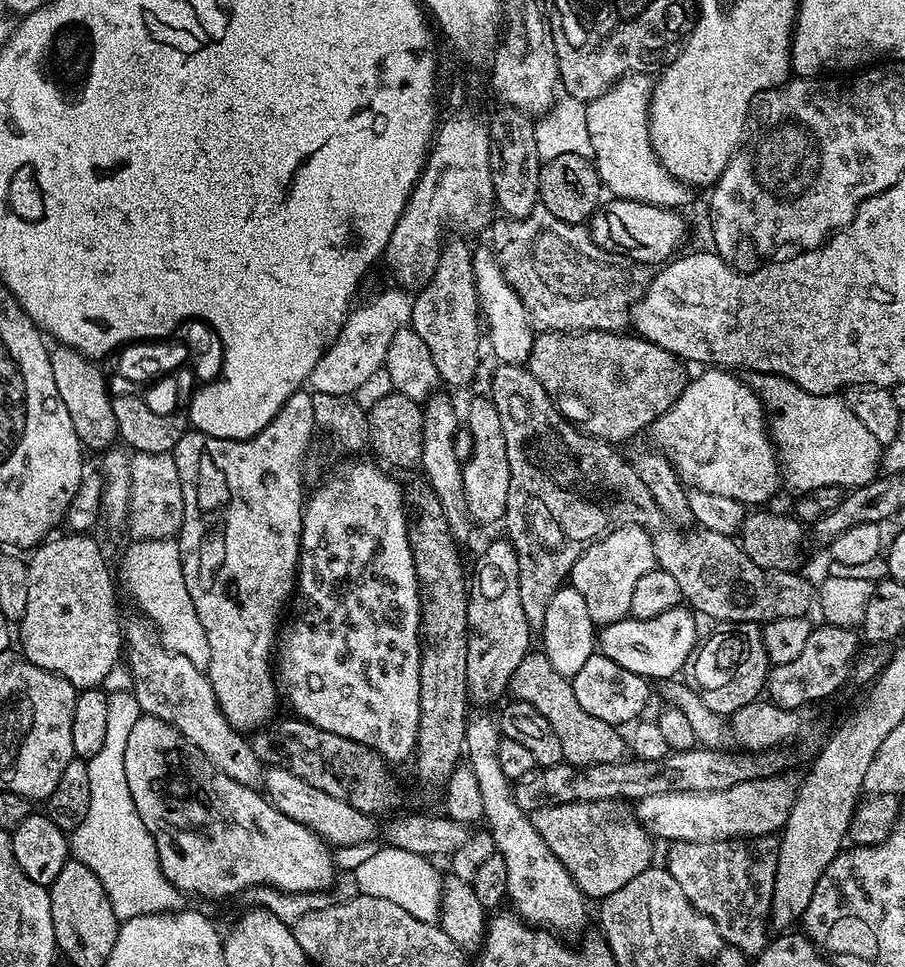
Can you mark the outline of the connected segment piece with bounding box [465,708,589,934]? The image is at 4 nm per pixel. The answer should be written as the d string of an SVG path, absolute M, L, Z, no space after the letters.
M484 708L477 709L473 709L468 715L467 730L465 732L466 762L473 770L478 781L480 796L482 796L483 819L493 837L495 851L502 856L507 869L507 899L509 903L512 902L513 911L525 923L539 928L547 928L560 934L565 934L564 932L574 934L580 931L588 922L588 899L579 890L574 878L567 872L562 862L548 848L543 836L532 824L531 817L523 808L518 806L512 782L506 778L506 774L502 771L500 754L502 733L499 729L499 721L493 713L492 715L488 713L491 711Z

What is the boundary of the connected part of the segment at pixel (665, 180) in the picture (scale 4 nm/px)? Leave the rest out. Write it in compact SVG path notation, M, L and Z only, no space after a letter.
M630 72L622 77L617 83L612 85L611 88L608 88L607 91L599 95L598 98L591 100L586 105L586 123L588 125L588 134L590 136L590 141L592 143L593 150L593 163L596 166L596 170L600 176L601 185L609 192L615 199L623 199L623 200L638 200L644 201L647 204L659 204L666 208L677 209L683 208L682 206L688 204L692 200L693 192L691 187L687 184L681 183L680 180L676 180L670 175L670 173L666 170L664 166L659 162L657 156L654 154L652 143L649 140L649 102L652 100L652 85L654 83L653 77L648 76L649 73L643 72Z

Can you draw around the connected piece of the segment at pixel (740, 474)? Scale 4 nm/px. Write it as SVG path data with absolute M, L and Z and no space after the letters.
M709 367L701 376L693 375L682 394L650 425L650 433L656 439L655 447L663 450L680 479L694 488L710 494L734 498L745 506L764 506L782 484L782 469L776 445L772 443L770 424L766 419L764 404L751 383L739 380L731 371Z

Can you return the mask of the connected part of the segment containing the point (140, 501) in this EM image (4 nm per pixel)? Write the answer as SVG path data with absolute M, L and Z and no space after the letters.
M171 451L136 452L130 460L130 510L127 527L135 540L170 540L180 535L184 499L178 464Z

